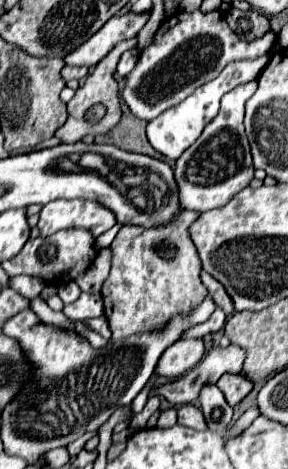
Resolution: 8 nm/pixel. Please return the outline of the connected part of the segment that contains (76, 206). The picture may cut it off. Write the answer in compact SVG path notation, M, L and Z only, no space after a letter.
M57 199L47 205L43 205L39 213L39 235L47 237L57 233L59 229L87 229L93 233L93 237L99 237L103 231L111 229L117 223L113 213L109 209L83 199Z

